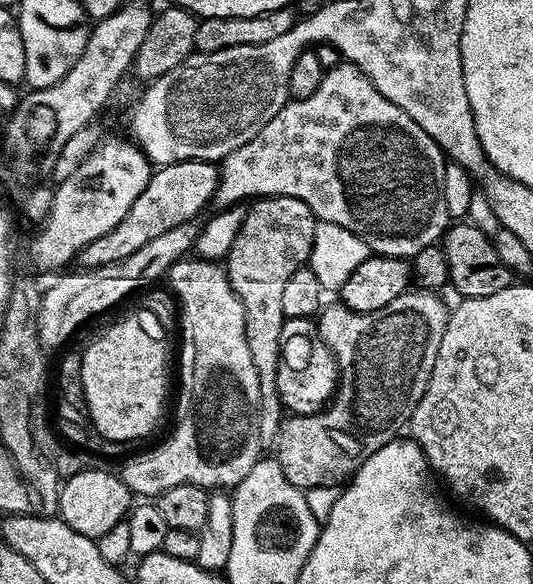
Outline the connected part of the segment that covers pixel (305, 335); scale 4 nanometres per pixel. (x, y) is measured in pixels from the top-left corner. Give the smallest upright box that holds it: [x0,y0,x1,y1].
[277,317,337,417]

